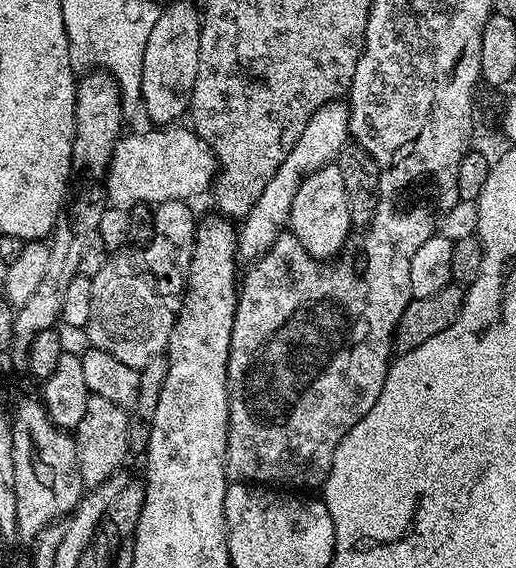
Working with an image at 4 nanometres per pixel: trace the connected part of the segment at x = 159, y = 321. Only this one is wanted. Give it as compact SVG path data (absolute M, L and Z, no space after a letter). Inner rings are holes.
M109 262L92 277L87 343L112 354L126 366L142 369L150 358L161 355L167 349L174 323L174 312L168 309L168 304L169 301L161 296L147 275L139 276L128 264Z

